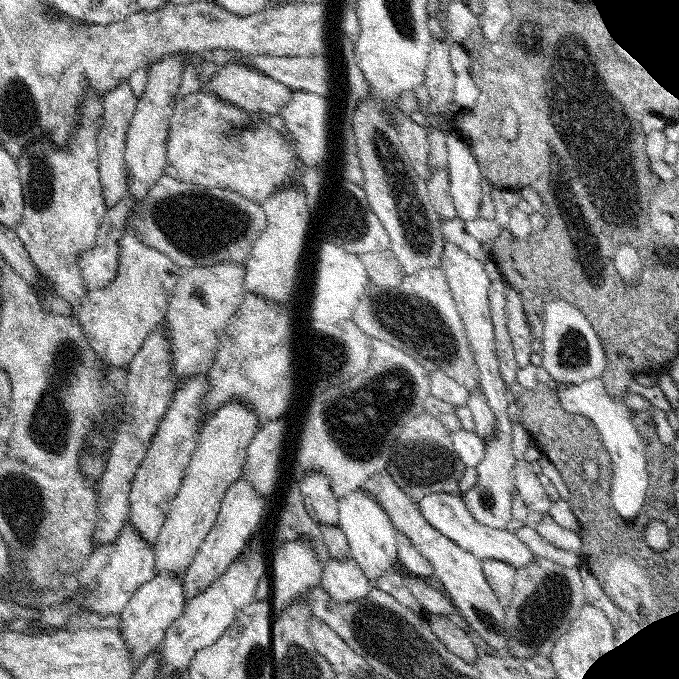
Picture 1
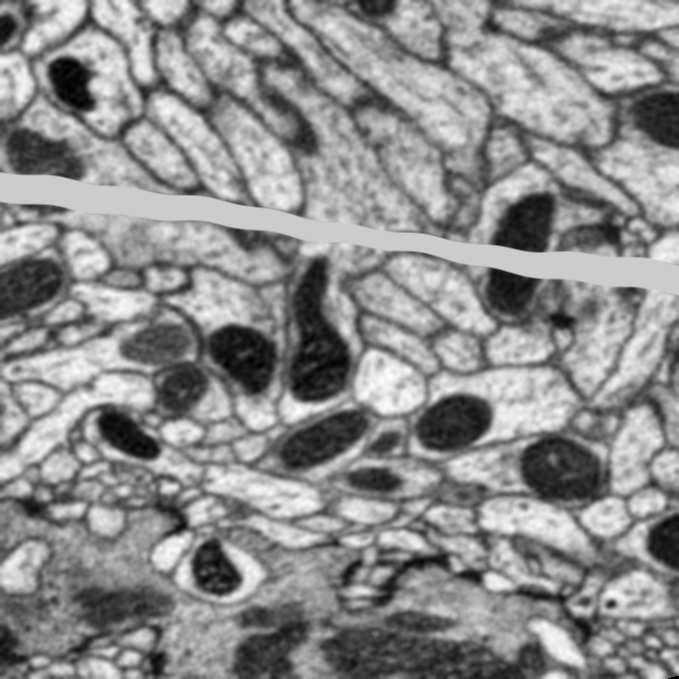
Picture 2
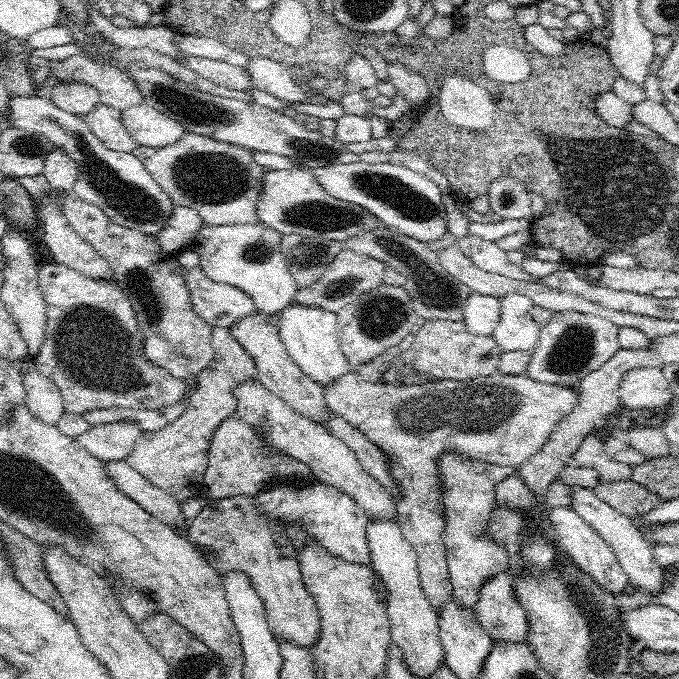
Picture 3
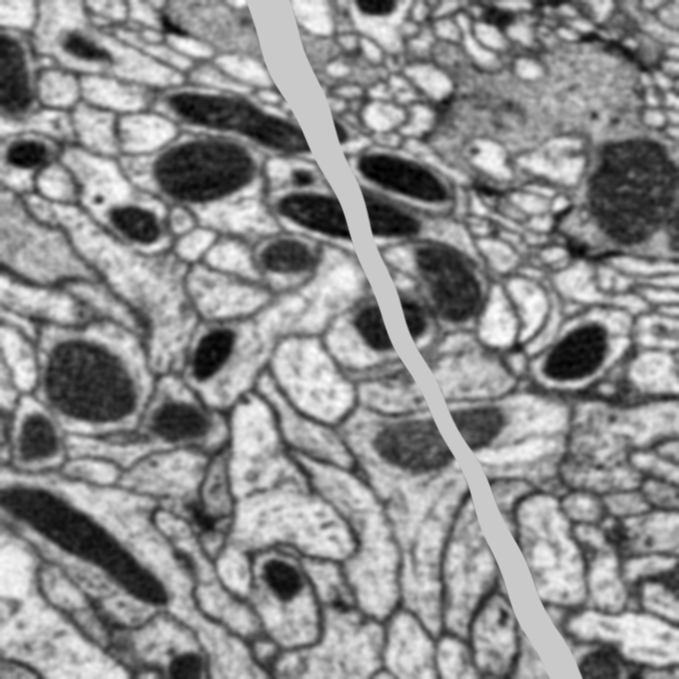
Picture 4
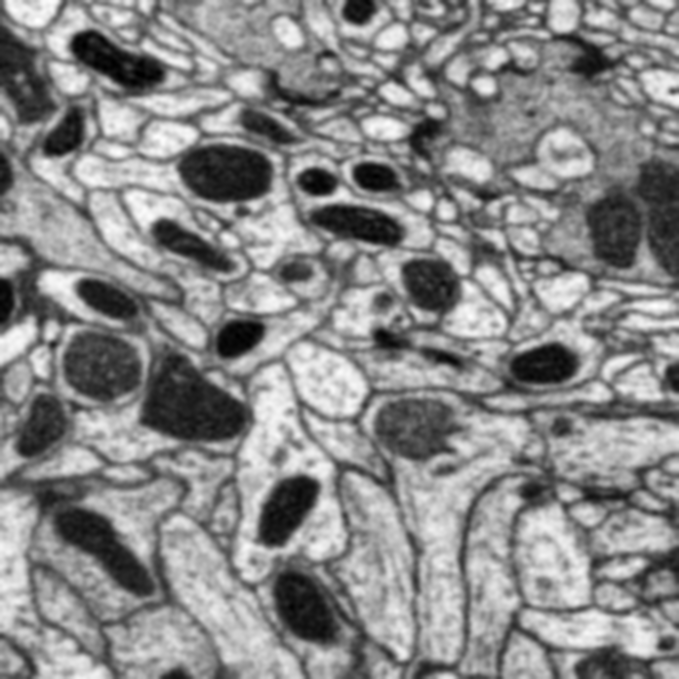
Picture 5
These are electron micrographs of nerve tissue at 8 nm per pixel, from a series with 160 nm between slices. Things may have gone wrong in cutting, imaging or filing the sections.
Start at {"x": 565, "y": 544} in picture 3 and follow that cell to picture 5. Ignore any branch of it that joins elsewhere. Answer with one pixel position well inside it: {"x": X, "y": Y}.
{"x": 614, "y": 597}

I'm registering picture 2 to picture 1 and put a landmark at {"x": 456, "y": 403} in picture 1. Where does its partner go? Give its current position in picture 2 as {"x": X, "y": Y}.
{"x": 219, "y": 449}

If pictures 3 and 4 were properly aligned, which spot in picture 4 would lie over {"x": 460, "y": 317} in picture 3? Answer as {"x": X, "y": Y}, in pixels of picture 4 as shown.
{"x": 483, "y": 323}

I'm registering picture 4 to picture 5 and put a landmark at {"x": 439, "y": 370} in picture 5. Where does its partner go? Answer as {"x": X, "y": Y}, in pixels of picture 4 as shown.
{"x": 457, "y": 387}

